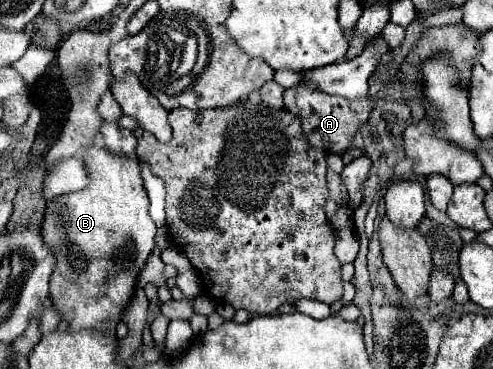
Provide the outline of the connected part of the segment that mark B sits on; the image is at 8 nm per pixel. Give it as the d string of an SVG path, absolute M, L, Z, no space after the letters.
M89 145L83 149L83 161L87 167L89 185L81 191L49 201L43 221L43 237L57 259L55 273L51 275L49 283L49 295L61 317L69 321L71 331L103 327L109 321L119 321L121 311L127 307L133 295L135 279L143 269L151 249L155 247L157 233L157 227L149 217L149 195L145 191L137 155L115 155L105 147L97 149Z

